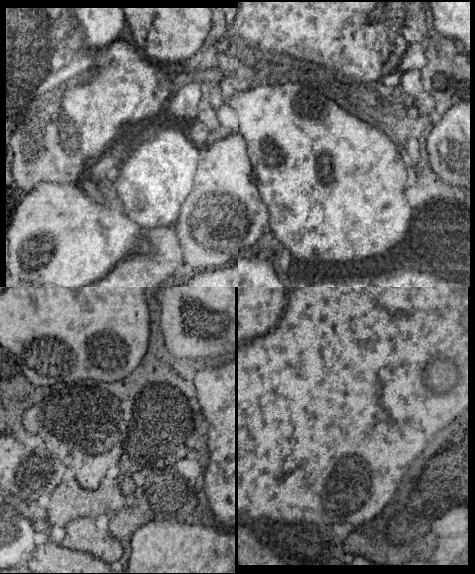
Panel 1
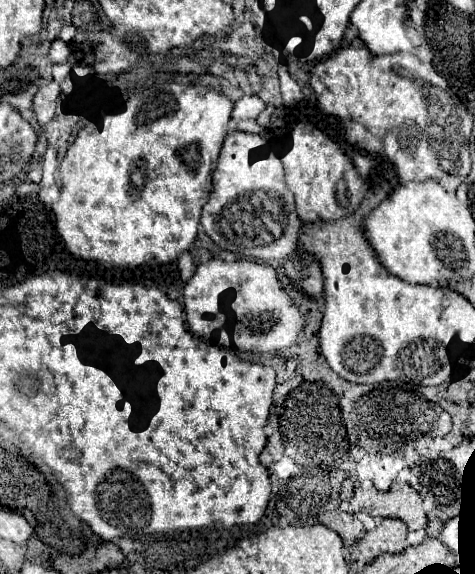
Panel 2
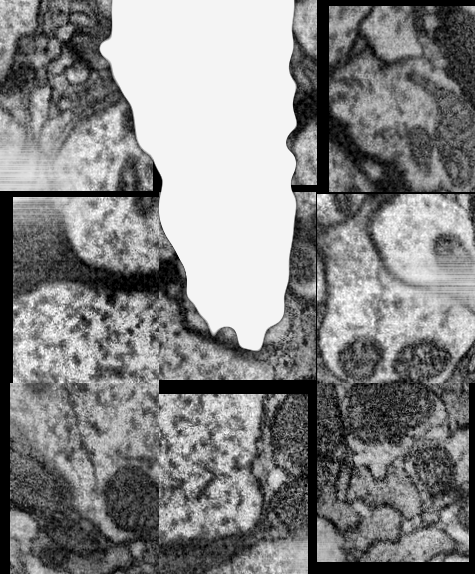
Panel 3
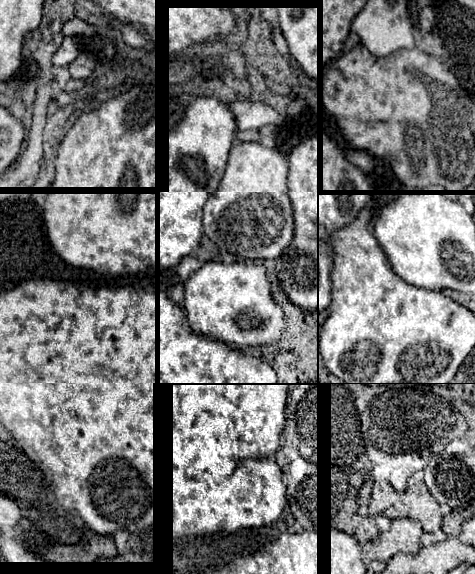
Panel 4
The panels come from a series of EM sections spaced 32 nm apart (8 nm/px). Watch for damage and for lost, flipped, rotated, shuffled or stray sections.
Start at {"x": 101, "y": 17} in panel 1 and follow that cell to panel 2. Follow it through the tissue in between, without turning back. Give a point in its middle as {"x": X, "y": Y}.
{"x": 380, "y": 19}

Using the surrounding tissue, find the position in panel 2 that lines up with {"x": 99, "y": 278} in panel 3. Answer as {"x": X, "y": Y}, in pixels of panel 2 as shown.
{"x": 87, "y": 273}

